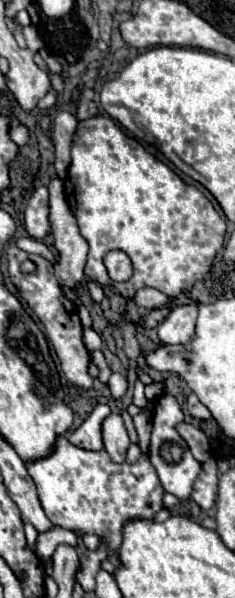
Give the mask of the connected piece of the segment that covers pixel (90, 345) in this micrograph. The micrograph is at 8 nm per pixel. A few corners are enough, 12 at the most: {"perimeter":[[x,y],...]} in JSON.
{"perimeter":[[84,329],[84,345],[90,353],[102,347],[94,329]]}

